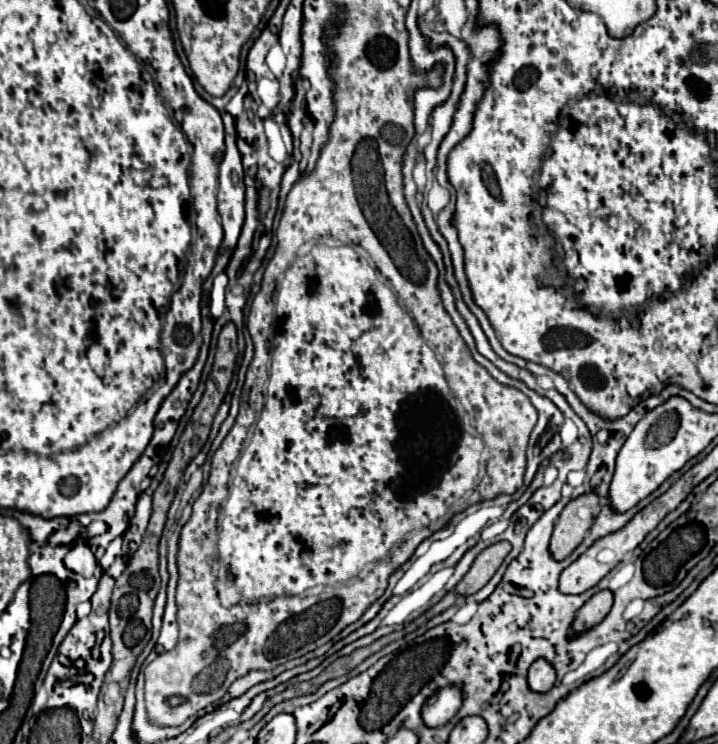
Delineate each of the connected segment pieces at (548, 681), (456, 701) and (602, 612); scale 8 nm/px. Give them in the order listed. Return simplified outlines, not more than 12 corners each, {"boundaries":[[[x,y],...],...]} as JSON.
{"boundaries":[[[545,659],[529,667],[527,681],[535,693],[551,691],[555,671]],[[459,687],[433,693],[423,723],[443,727],[461,707]],[[597,591],[575,615],[571,639],[601,623],[613,605]]]}

